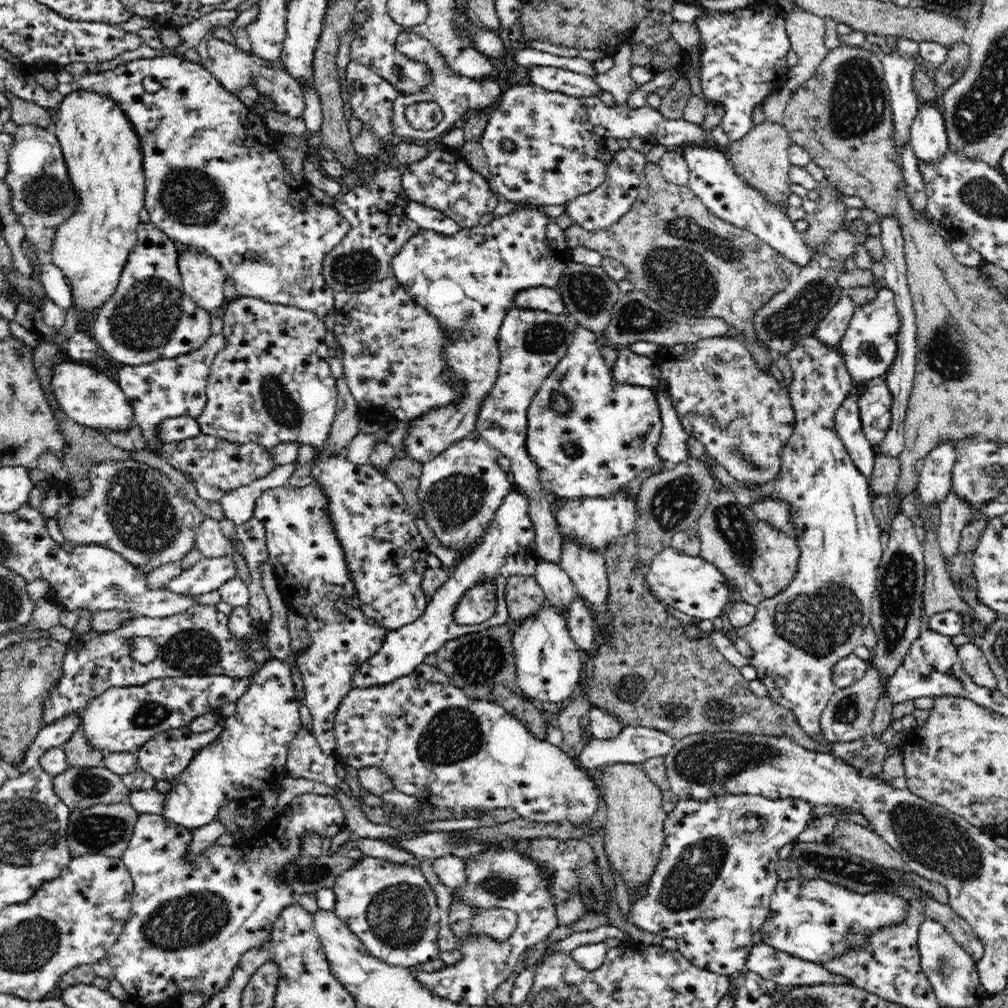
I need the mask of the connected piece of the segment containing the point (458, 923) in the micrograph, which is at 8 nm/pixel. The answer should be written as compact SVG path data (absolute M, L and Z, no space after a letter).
M452 897L448 926L456 938L466 938L466 934L488 934L490 938L506 939L514 934L518 915L508 909L470 909L464 901Z

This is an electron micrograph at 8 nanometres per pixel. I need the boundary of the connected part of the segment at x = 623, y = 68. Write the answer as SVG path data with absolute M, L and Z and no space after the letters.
M629 42L620 44L612 56L613 68L605 74L594 77L594 81L602 91L614 95L616 106L626 103L633 90L638 87L631 76L633 66L630 58L632 58L632 46L630 47Z

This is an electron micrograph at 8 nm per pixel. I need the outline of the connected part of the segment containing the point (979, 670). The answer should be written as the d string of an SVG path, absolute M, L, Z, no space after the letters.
M973 643L961 644L957 647L957 655L967 676L970 676L975 684L988 689L997 688L994 673L980 647Z

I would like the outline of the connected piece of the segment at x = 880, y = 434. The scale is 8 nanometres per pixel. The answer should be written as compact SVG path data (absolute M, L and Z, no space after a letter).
M885 382L870 384L857 400L863 433L876 448L893 422L893 394Z

